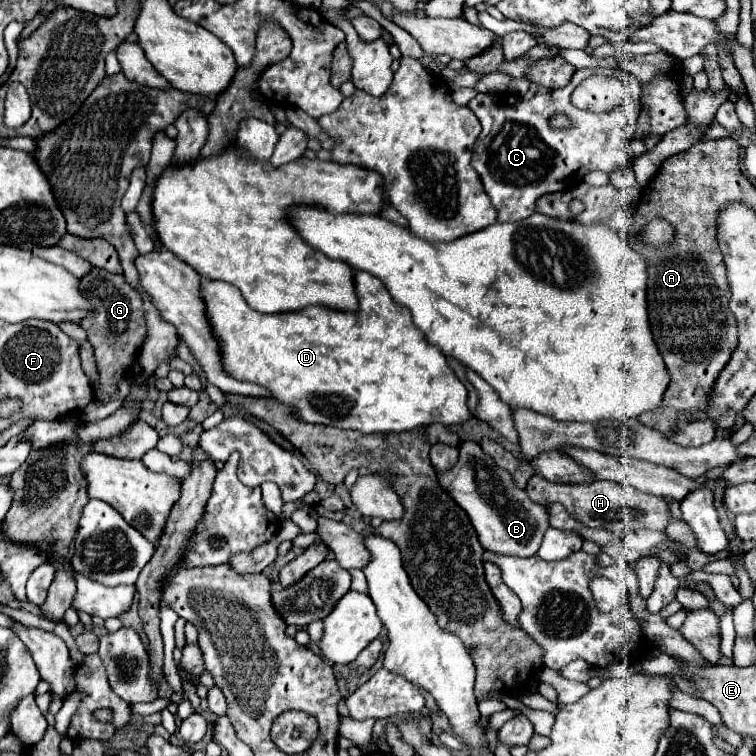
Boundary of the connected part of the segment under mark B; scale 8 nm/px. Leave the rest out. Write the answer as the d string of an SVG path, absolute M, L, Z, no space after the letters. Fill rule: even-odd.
M467 441L459 447L459 461L455 469L451 469L445 475L439 473L439 483L447 489L447 493L451 493L457 505L465 509L473 527L477 529L479 541L485 547L485 551L491 551L497 555L513 555L513 557L531 557L537 553L543 533L549 529L545 507L533 503L523 489L513 485L511 475L495 467L491 457L487 457L477 443ZM481 467L489 471L491 481L495 485L495 489L489 495L483 493L477 481L477 471Z

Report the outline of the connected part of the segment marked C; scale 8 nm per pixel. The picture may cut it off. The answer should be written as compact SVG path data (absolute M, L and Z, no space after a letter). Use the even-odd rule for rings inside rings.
M579 69L567 87L537 93L529 101L515 93L475 95L467 107L479 117L483 131L475 141L471 167L479 173L483 187L499 213L499 221L507 223L529 217L535 213L535 201L541 195L567 191L577 183L577 177L583 179L589 171L599 169L611 173L629 163L631 159L627 155L627 147L633 139L637 117L641 113L640 98L640 82L621 69ZM591 75L615 77L621 79L621 83L625 81L629 101L607 113L589 113L573 107L569 101L573 89ZM555 113L565 113L571 125L567 129L553 129L549 121Z

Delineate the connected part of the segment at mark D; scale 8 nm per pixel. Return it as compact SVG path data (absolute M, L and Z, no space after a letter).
M357 271L355 279L357 279L357 297L359 297L359 305L361 305L361 309L357 313L341 313L341 311L331 311L327 307L307 307L301 311L275 313L275 315L265 315L265 313L257 313L257 311L249 309L241 291L229 283L203 281L203 297L205 297L205 305L207 305L207 317L209 317L209 323L213 327L213 333L217 333L217 339L221 341L223 367L227 371L231 371L231 375L239 381L251 381L251 383L267 387L277 401L281 401L289 407L295 407L297 415L307 423L321 423L321 425L331 425L331 427L339 427L339 429L353 429L353 431L361 431L361 433L385 433L385 431L413 431L417 427L425 427L431 423L441 423L445 427L451 427L451 425L467 421L471 417L471 411L467 407L465 385L457 379L455 371L447 365L445 355L435 345L431 345L425 339L425 335L415 327L415 323L411 319L411 311L407 311L405 307L399 307L391 299L385 285L377 277L373 277L371 273Z

